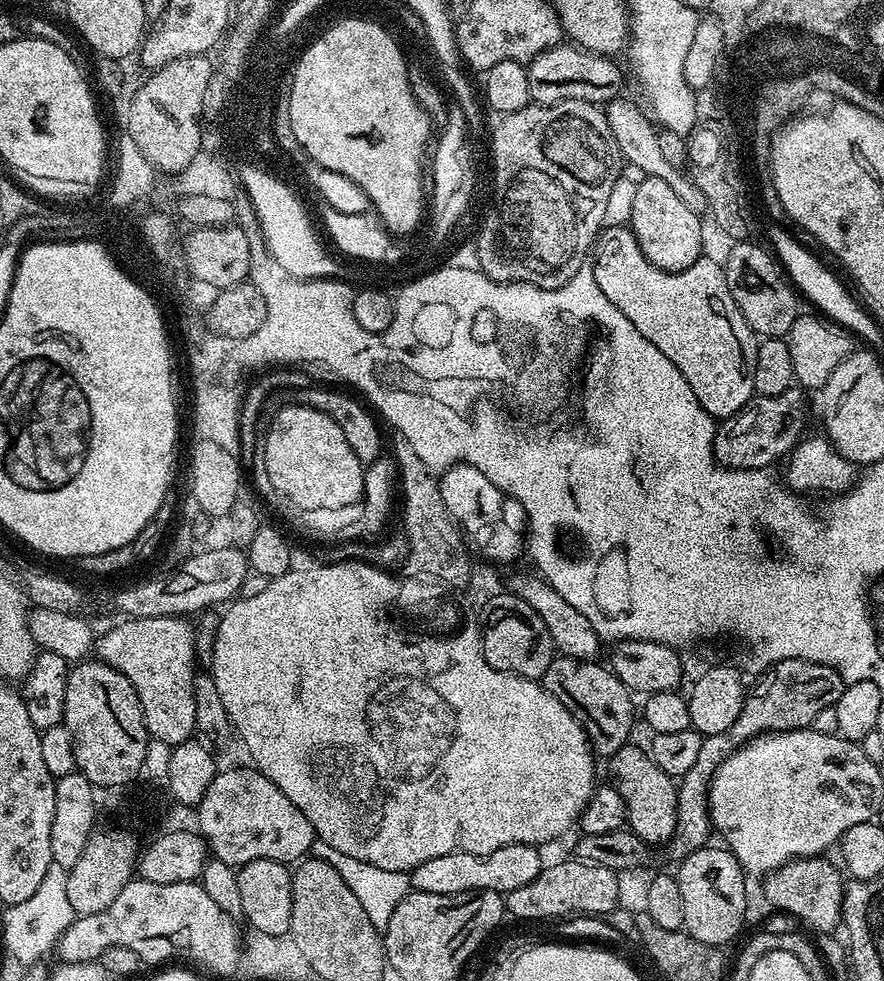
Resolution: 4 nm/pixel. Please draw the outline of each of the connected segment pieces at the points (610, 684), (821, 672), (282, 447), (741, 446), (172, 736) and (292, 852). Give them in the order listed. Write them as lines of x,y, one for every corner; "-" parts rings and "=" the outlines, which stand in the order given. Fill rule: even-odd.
556,656
544,672
542,683
554,694
573,717
583,723
593,751
602,758
612,756
622,745
629,743
634,724
633,695
607,665
597,661
=
780,660
778,663
771,665
765,672
768,673
753,688
751,685
750,691
745,695
742,714
738,714
734,726
722,730
722,734
705,736
698,753
698,762
694,762
694,766
690,766
690,770
686,770
686,774
679,777
676,789
678,794
678,822
671,840
666,845
666,851
673,856
673,861
685,860
690,854
694,854
700,848
705,847
709,843
708,835
713,835
712,818
708,815
708,787
712,785
712,776
716,773
718,765
726,762
726,758
730,758
730,754
734,754
748,741
753,740
755,736
763,736
774,732
789,732
790,730
811,726
815,716
820,711
833,707
838,702
838,698
843,694
846,687
843,678
836,673
835,668
809,660
=
303,402
288,404
276,412
272,425
262,440
265,450
266,473
270,475
270,464
280,474
282,482
288,482
288,493
283,499
288,501
290,494
298,494
294,498
297,509
317,510
319,507
342,507
361,499
364,493
365,465
350,450
350,442
346,442
346,434
342,434
342,426
330,418
330,414
322,414
322,410
314,410
=
793,386
782,390
782,394
773,396
753,395
752,399
742,406
728,419
719,421
716,425
716,437
712,443
712,453
716,455
716,463
723,464
725,468
763,468
767,469
776,459
787,457
792,449
805,435
804,423
808,420
808,400
805,389
=
159,616
158,618
138,618
137,620
131,618
121,619
121,624
116,624
104,637
97,639
94,644
95,655
103,664
109,664
114,670
118,670
122,674
126,674
126,678
130,678
130,682
134,686
134,690
138,694
138,702
142,706
142,714
146,722
146,730
149,737
153,741
156,740
160,744
168,744
167,746
175,746
193,739
196,732
196,711
194,710
194,682
198,675
198,661
196,658
196,637
194,635
194,628
191,623
183,616
=
247,767
219,771
203,795
202,802
196,806
198,812
196,826
204,837
209,851
215,859
235,868
258,858
270,858
271,861
282,861
287,864
303,859
311,851
315,841
315,832
310,822
302,814
302,810
298,809
298,806
295,806
274,782
270,782
268,776
253,767

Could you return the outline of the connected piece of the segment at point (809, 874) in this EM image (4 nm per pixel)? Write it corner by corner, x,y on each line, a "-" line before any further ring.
818,855
805,856
803,860
791,860
789,864
767,873
762,883
765,896
773,909
781,908
782,911
797,916
802,923
809,924
818,932
817,934
832,934
842,924
846,880
837,865
836,869
830,861
824,859
828,858

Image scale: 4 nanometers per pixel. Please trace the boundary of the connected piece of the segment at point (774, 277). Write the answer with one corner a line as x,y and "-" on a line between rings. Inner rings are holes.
733,243
728,257
723,257
726,286
730,286
730,294
738,310
742,310
742,318
746,318
757,337
784,338
787,337
790,326
794,326
798,315
798,292
776,256
764,244
765,249
754,243

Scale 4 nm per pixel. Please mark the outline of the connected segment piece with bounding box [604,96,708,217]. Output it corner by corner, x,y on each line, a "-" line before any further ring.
626,96
616,97
609,101
605,107
604,113
607,118
607,124
614,135
621,159
629,167
640,169
647,176
654,176
669,183
669,187
673,189
674,194
677,194
678,198
684,201
694,215
703,217
708,212
706,197
679,165
672,164
663,157
659,131
645,112
645,109
642,106
641,108
634,101
626,99

